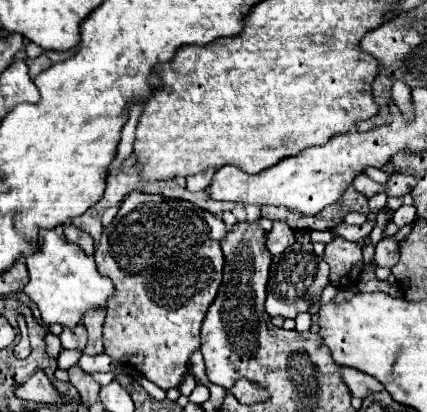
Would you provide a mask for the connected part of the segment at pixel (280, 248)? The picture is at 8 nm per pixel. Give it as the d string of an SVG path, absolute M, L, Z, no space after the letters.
M276 222L266 236L266 248L270 254L282 254L288 246L294 244L294 232L284 222Z

